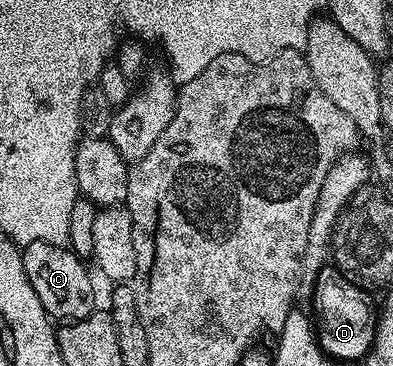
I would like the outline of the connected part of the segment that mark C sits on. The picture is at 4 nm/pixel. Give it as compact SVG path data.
M30 242L23 245L22 255L26 278L30 278L30 286L34 286L34 294L38 294L49 317L60 322L71 322L97 311L96 296L92 293L92 276L84 265L87 263L71 248L50 242Z

